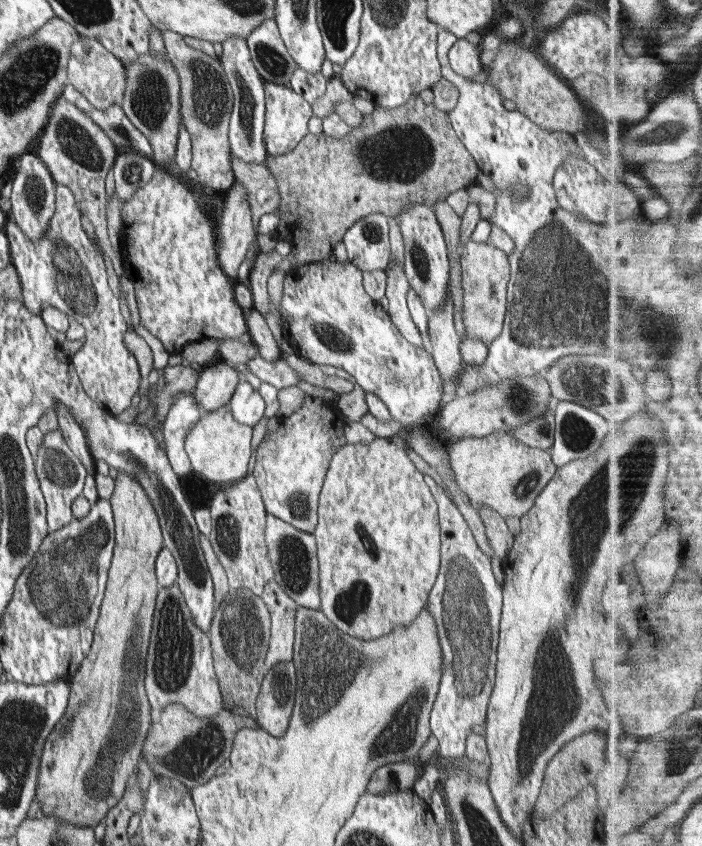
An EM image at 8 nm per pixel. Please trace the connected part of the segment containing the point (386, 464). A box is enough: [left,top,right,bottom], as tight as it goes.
[313,438,441,640]

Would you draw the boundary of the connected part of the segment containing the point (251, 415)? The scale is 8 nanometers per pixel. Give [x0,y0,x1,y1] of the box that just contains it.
[228,380,265,427]

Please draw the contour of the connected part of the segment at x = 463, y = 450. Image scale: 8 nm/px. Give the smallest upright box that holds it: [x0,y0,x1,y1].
[448,431,556,516]

